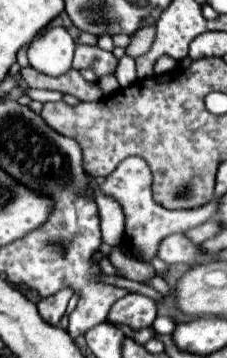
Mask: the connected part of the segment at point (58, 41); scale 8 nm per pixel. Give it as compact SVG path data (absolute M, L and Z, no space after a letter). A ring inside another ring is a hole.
M63 26L47 30L39 40L33 40L31 48L27 50L29 64L49 76L61 76L63 72L69 72L73 54L75 42Z

